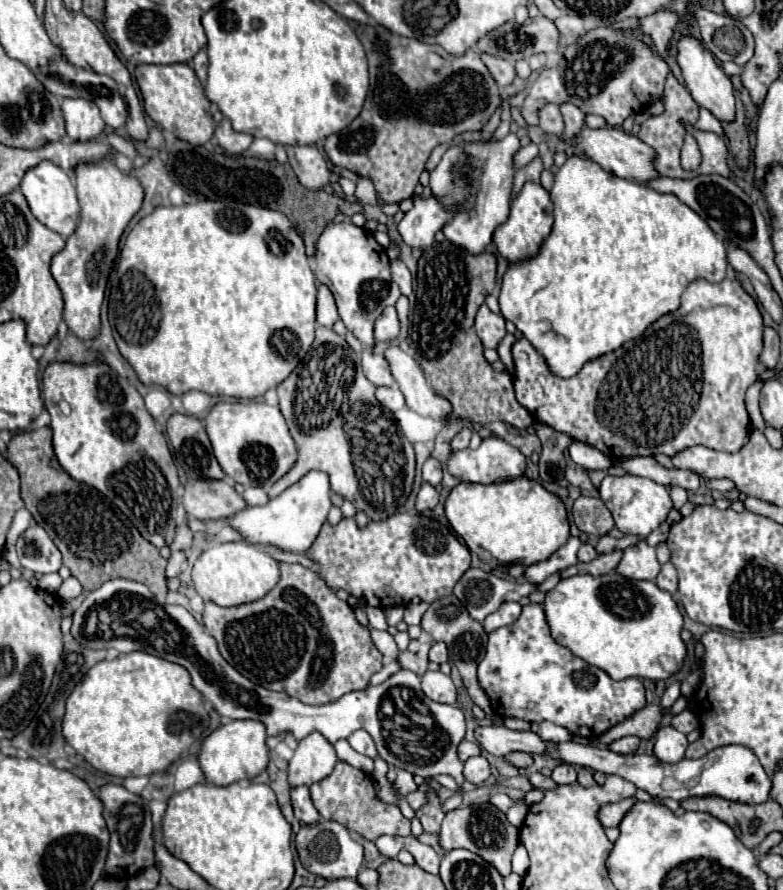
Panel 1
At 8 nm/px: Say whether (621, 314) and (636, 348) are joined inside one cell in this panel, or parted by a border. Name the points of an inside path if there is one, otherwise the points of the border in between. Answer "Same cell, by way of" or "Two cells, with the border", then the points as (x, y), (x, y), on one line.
Two cells, with the border (597, 358), (605, 355), (605, 353), (616, 351), (621, 345), (624, 345), (631, 339), (636, 339), (646, 331), (646, 328), (651, 323), (665, 315)

